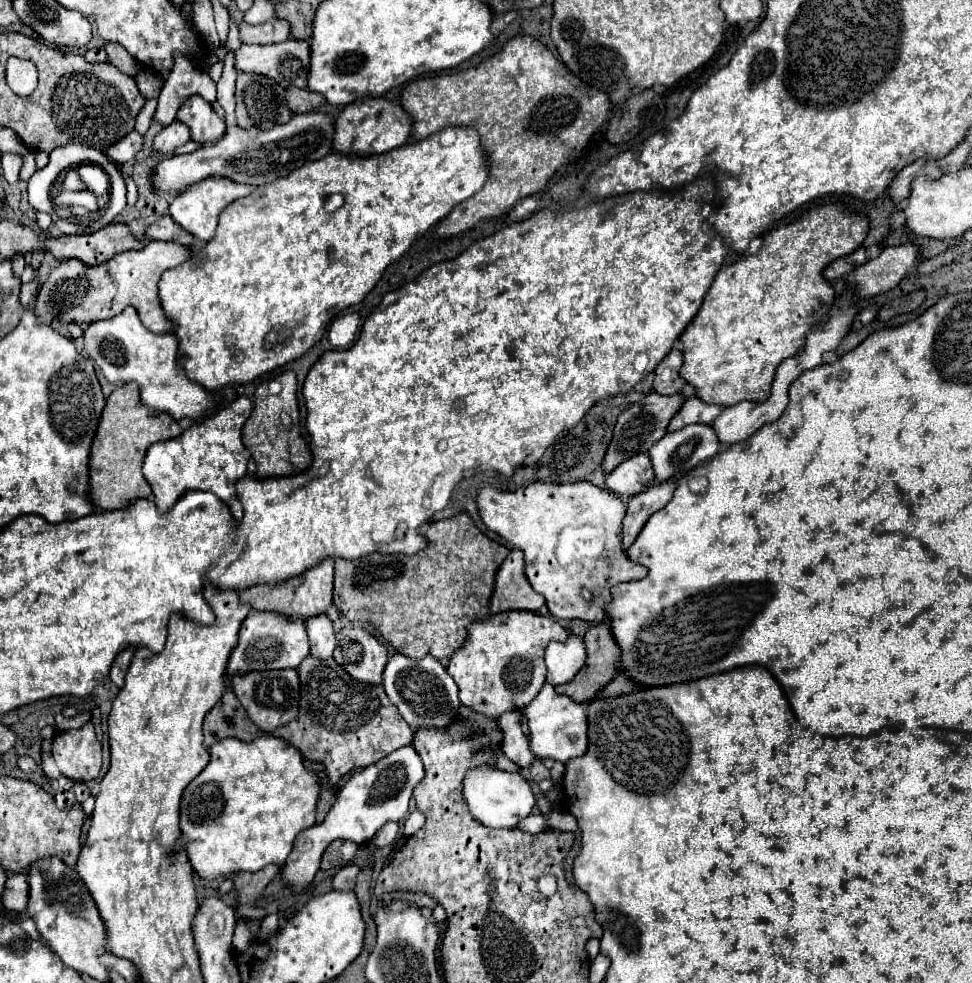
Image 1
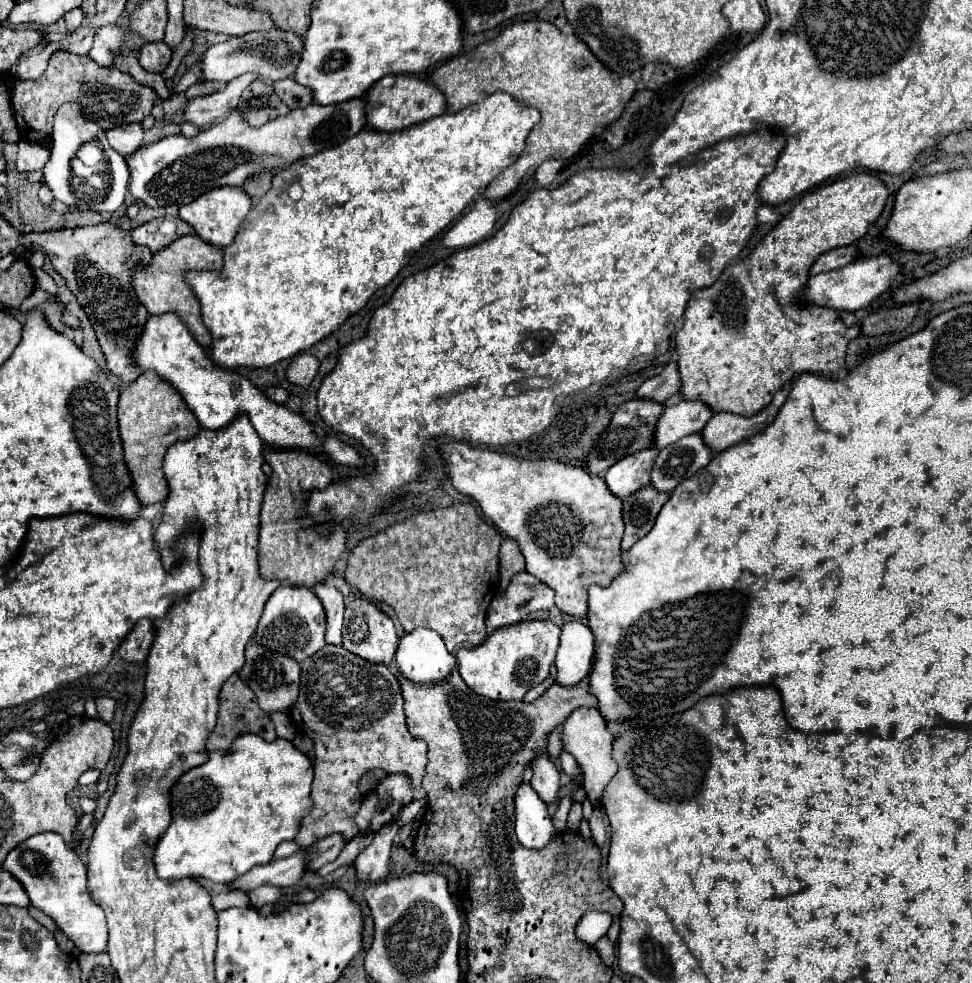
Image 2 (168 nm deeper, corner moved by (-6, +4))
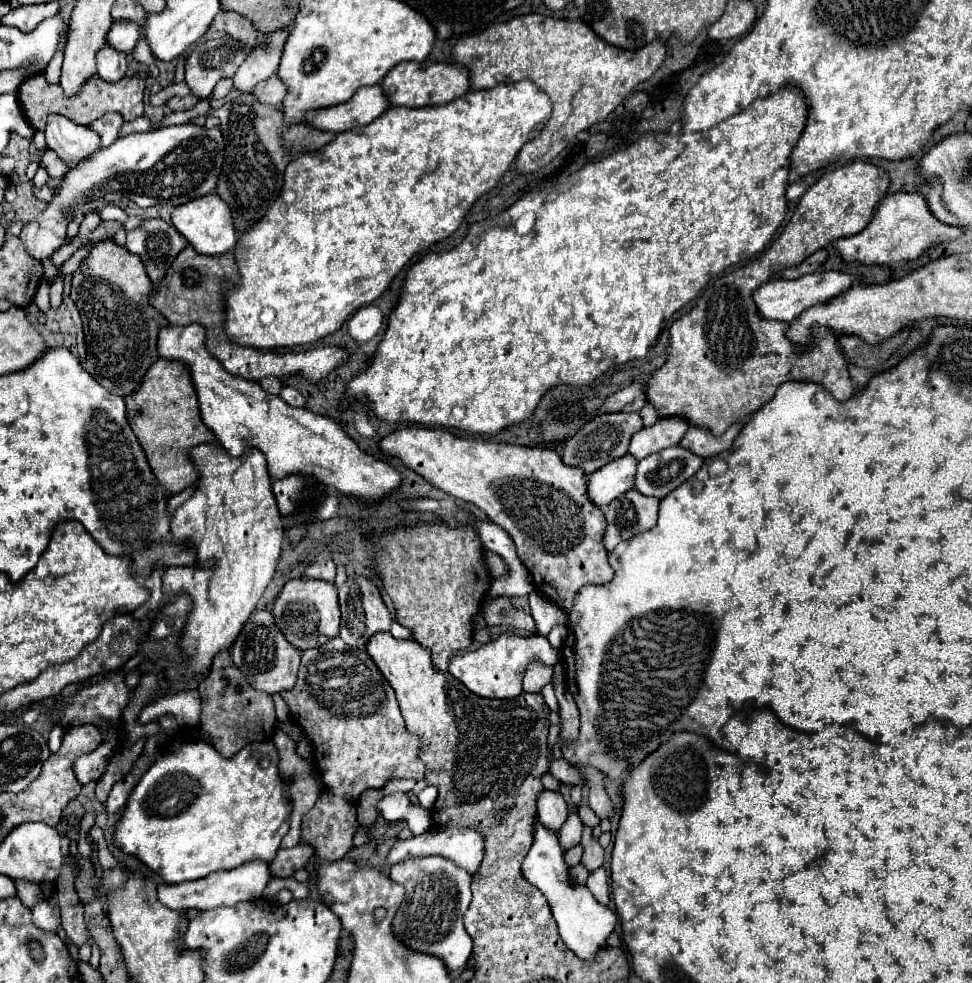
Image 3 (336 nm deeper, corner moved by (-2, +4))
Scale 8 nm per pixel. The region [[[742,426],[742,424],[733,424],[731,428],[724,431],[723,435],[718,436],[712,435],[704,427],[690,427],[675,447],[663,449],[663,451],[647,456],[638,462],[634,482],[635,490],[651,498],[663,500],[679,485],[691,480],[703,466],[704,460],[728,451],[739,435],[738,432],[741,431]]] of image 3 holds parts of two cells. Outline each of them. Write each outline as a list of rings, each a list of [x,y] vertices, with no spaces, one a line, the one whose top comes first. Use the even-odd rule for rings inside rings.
[[[733,424],[731,428],[724,431],[723,435],[718,436],[712,435],[704,427],[690,427],[678,445],[704,460],[713,458],[731,448],[742,426],[742,424]]]
[[[683,446],[663,449],[638,462],[634,488],[639,493],[663,500],[703,466],[704,459]]]

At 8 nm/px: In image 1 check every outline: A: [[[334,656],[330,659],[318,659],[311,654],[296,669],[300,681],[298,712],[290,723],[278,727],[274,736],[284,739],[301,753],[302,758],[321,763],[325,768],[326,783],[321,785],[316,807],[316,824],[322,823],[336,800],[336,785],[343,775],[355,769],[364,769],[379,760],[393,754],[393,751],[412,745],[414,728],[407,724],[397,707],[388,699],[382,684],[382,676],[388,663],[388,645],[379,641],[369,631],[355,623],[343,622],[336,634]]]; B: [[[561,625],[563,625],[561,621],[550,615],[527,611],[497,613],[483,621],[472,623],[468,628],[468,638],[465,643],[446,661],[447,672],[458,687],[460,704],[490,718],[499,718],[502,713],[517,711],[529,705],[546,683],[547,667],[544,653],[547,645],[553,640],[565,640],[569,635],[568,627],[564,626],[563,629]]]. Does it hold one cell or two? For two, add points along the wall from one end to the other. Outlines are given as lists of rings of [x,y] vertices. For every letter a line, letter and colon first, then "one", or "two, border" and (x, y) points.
A: two, border (333, 656), (355, 678), (362, 682), (381, 684)
B: one

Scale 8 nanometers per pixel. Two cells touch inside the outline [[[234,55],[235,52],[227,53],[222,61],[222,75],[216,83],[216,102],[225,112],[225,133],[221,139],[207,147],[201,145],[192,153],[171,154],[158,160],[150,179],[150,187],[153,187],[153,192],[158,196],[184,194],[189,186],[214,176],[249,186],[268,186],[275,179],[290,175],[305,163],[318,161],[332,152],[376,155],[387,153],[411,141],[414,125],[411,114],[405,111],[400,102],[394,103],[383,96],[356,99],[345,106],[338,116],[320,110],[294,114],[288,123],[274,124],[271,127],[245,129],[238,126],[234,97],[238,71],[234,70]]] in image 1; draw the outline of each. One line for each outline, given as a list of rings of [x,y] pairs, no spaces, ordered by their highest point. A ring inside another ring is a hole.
[[[235,52],[227,53],[223,62],[223,72],[216,83],[216,102],[225,112],[226,130],[221,139],[211,145],[201,145],[192,153],[171,154],[156,162],[152,170],[150,187],[158,196],[184,194],[189,186],[209,177],[227,178],[234,183],[249,186],[268,186],[269,183],[290,175],[307,162],[318,161],[334,152],[333,141],[336,129],[336,116],[325,111],[294,114],[288,123],[274,124],[271,127],[251,127],[245,129],[236,121],[236,77],[234,70]]]
[[[368,96],[356,99],[345,106],[336,116],[336,129],[333,141],[334,152],[355,155],[376,155],[387,153],[395,147],[411,141],[413,118],[400,102],[389,101],[383,96]]]

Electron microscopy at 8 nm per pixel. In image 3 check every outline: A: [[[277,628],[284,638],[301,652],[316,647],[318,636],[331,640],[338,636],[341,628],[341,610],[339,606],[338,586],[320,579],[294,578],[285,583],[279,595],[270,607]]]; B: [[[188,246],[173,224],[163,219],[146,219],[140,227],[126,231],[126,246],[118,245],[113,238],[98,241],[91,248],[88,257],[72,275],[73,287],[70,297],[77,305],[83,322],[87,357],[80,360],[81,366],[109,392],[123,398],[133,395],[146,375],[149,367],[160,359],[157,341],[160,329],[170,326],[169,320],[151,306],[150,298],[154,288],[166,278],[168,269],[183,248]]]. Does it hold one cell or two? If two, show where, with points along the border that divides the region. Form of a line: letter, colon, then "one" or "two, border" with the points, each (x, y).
A: one
B: two, border (125, 248), (139, 257), (154, 287)

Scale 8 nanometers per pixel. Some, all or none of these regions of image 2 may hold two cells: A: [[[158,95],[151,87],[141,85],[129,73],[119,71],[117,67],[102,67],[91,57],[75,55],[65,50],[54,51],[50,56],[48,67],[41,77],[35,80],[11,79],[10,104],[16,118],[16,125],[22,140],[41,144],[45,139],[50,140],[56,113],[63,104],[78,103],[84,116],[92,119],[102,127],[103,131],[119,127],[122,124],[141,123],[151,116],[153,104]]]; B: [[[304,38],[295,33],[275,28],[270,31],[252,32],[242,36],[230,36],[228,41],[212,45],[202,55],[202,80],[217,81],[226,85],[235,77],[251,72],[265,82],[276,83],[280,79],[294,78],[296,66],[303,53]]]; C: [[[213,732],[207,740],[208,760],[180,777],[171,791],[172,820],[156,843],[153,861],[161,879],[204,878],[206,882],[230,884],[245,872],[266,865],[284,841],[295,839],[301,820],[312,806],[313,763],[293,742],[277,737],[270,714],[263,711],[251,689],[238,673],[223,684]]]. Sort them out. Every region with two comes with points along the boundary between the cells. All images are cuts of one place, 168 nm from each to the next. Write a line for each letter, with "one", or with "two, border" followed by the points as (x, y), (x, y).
A: one
B: one
C: two, border (277, 737), (266, 740), (257, 734), (246, 732), (240, 734), (226, 749), (208, 751)

